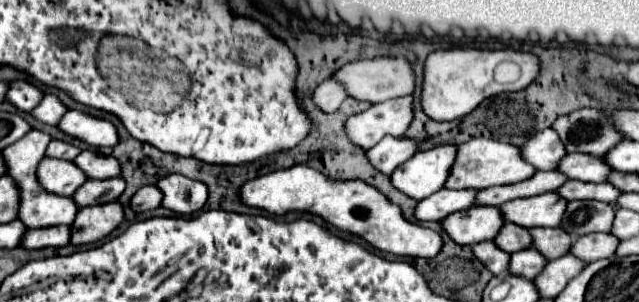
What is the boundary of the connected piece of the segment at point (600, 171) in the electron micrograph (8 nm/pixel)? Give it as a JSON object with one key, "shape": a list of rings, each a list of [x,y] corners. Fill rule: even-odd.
{"shape":[[[568,154],[566,160],[560,162],[560,172],[568,172],[568,178],[582,182],[608,182],[612,168],[602,156],[594,154]]]}

